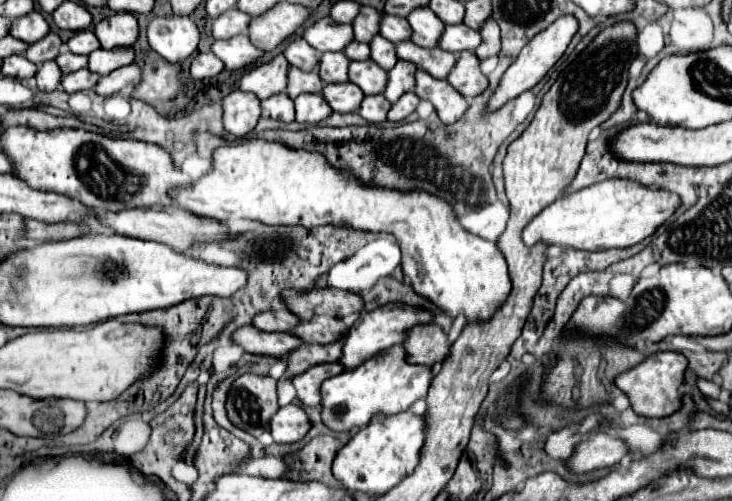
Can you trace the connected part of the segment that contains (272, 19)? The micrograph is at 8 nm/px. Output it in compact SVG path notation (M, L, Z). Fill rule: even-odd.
M280 1L264 15L252 19L248 27L248 37L258 49L274 51L284 39L296 33L296 29L302 27L308 17L310 11L304 5Z

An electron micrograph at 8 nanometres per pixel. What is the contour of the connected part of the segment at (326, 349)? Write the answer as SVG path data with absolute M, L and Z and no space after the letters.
M336 341L332 345L306 343L288 355L288 369L284 373L284 379L292 379L298 373L304 373L306 369L320 365L320 363L340 361L340 357L342 357L342 341Z

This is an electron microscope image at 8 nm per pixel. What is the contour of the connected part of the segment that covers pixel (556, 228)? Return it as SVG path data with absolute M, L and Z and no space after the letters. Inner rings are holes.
M606 179L578 193L566 195L560 201L548 205L534 221L530 221L522 233L528 247L538 241L548 245L568 245L584 251L600 249L624 249L650 237L662 223L666 223L680 207L680 197L664 189L648 189L630 179Z

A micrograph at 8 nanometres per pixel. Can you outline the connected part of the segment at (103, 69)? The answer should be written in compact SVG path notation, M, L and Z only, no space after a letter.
M120 47L120 49L98 49L88 57L88 69L92 69L98 75L108 75L118 67L130 65L134 61L134 49L130 47Z

